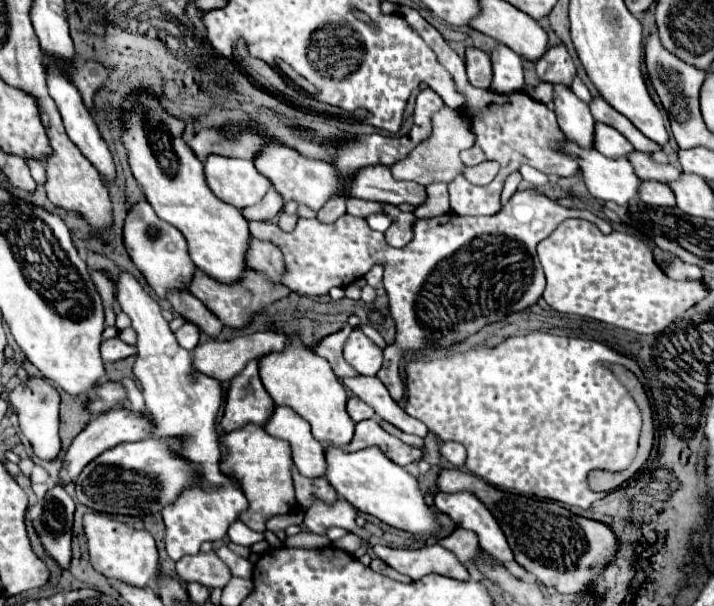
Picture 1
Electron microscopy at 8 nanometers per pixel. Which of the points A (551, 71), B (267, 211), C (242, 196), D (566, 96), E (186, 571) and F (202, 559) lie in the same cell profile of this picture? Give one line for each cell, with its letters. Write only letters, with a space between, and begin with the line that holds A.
A
B
C
D
E F

